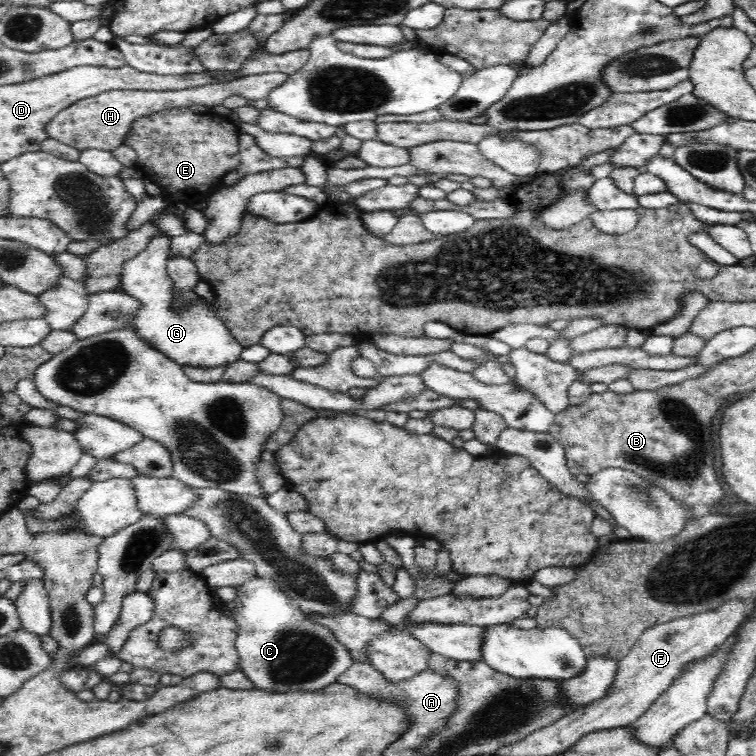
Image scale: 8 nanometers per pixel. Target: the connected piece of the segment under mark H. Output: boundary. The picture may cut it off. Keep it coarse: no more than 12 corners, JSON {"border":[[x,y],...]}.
{"border":[[283,72],[184,90],[108,90],[77,100],[46,126],[49,138],[112,151],[132,124],[226,97],[264,100]]}

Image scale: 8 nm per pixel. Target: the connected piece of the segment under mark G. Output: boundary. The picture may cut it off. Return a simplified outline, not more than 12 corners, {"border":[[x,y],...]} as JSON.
{"border":[[171,240],[123,264],[139,338],[180,366],[238,362],[243,346],[201,296],[173,310]]}

